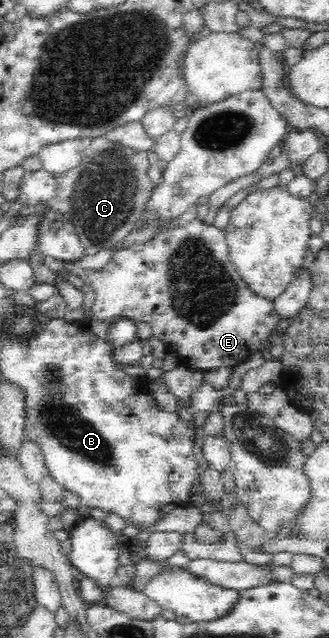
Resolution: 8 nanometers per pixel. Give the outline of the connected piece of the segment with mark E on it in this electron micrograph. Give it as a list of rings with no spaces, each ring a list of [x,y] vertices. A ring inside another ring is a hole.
[[[193,218],[191,222],[187,224],[181,224],[175,226],[175,228],[164,229],[161,233],[154,236],[154,238],[148,240],[146,243],[134,243],[129,245],[128,248],[115,251],[111,260],[101,270],[88,271],[79,266],[75,266],[73,263],[68,264],[68,270],[73,272],[76,276],[83,278],[88,276],[92,281],[92,288],[97,296],[93,300],[93,304],[89,306],[89,318],[97,324],[107,324],[114,318],[127,317],[132,318],[136,322],[141,324],[149,324],[151,328],[152,336],[156,336],[161,342],[163,342],[167,353],[176,355],[179,365],[192,368],[193,370],[208,371],[212,367],[234,367],[237,364],[245,362],[251,354],[255,354],[259,350],[259,345],[263,340],[267,339],[271,334],[271,331],[279,324],[280,318],[275,314],[273,310],[273,301],[267,300],[261,296],[258,296],[255,292],[249,289],[249,286],[243,281],[237,269],[234,268],[232,260],[228,255],[228,248],[226,247],[226,240],[223,236],[223,231],[211,224],[205,224],[200,218]]]

